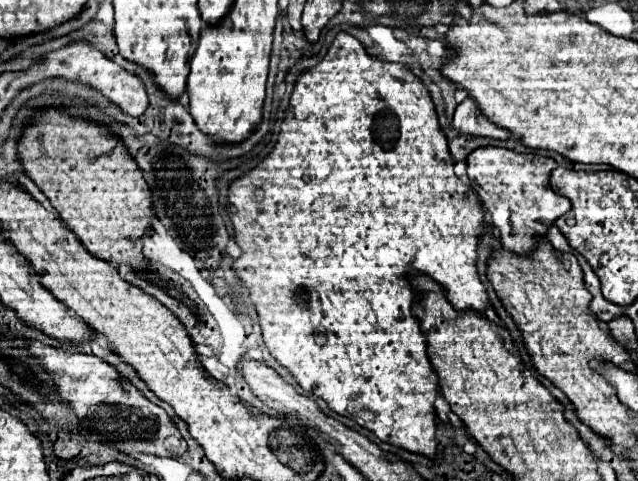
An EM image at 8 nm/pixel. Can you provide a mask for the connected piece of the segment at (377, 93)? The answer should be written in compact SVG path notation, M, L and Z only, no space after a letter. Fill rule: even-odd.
M338 33L328 55L308 73L300 75L294 93L292 107L286 111L280 139L274 151L248 175L236 179L228 191L230 219L236 231L236 243L242 249L242 257L234 261L234 271L240 281L250 289L250 297L260 315L260 327L264 333L264 343L274 355L274 359L284 365L298 385L324 399L332 411L356 421L360 427L372 431L380 441L402 447L410 453L424 455L428 459L436 457L436 409L434 401L440 393L438 375L434 373L430 359L426 355L426 337L420 331L418 319L412 315L414 289L410 285L410 275L422 273L432 277L438 285L444 287L446 299L454 305L456 311L476 311L482 313L490 307L490 299L484 283L478 275L478 239L486 233L490 225L484 221L484 209L478 195L470 185L462 183L454 173L454 159L448 149L448 139L440 129L438 115L432 103L432 97L426 85L402 63L388 63L374 59L366 53L362 43L348 33ZM256 189L262 189L262 199L256 199Z

